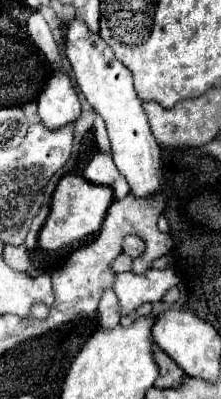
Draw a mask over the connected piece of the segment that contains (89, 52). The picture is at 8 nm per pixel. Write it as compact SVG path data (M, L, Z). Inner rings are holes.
M71 20L65 36L65 56L71 62L75 82L89 100L89 104L103 116L111 140L111 152L115 166L127 178L135 196L149 196L161 188L163 170L161 170L161 148L157 146L155 136L151 134L147 116L143 112L141 100L133 90L131 72L115 58L113 50L93 36L87 26L79 20Z

